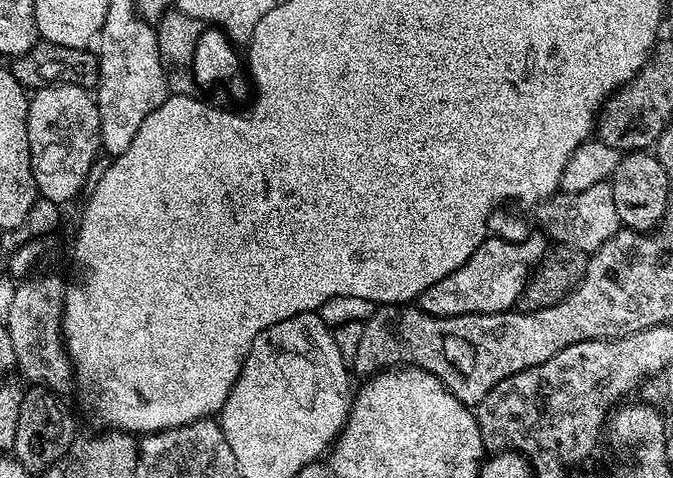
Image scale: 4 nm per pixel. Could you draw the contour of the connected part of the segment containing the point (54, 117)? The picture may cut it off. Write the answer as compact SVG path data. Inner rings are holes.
M73 84L35 89L28 101L28 141L37 193L45 200L67 205L67 200L85 191L92 163L102 152L95 95L89 89Z

